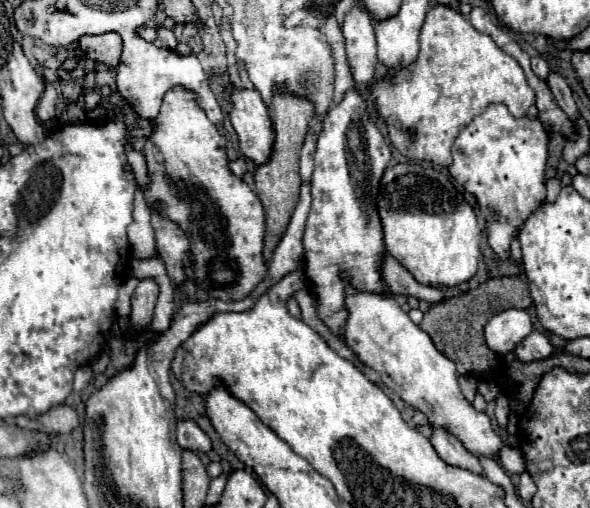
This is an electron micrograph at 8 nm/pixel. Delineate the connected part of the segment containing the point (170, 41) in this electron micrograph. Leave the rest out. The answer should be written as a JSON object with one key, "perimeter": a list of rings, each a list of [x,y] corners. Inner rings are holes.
{"perimeter":[[[158,28],[158,38],[154,40],[156,46],[162,46],[162,48],[168,48],[168,50],[174,50],[176,48],[176,38],[172,34],[172,30],[168,28]]]}

